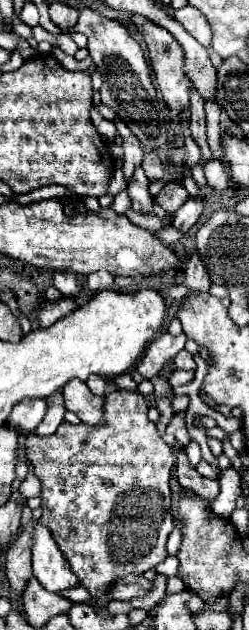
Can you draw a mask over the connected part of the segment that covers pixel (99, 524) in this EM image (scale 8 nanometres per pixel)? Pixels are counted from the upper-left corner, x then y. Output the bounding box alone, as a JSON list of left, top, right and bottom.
[26,390,176,602]

